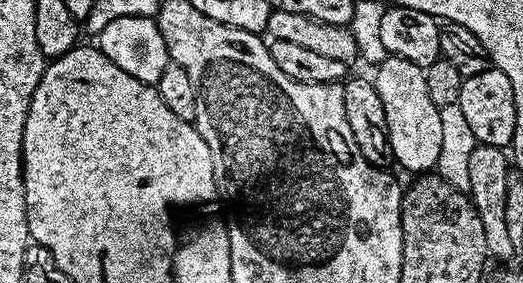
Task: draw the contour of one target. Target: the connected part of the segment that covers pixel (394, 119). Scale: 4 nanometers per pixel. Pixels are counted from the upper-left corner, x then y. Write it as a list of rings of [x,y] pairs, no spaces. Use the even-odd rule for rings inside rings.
[[[395,55],[385,56],[383,60],[372,75],[372,82],[383,102],[394,160],[413,173],[429,172],[437,166],[441,155],[442,119],[440,108],[429,96],[425,68]]]

